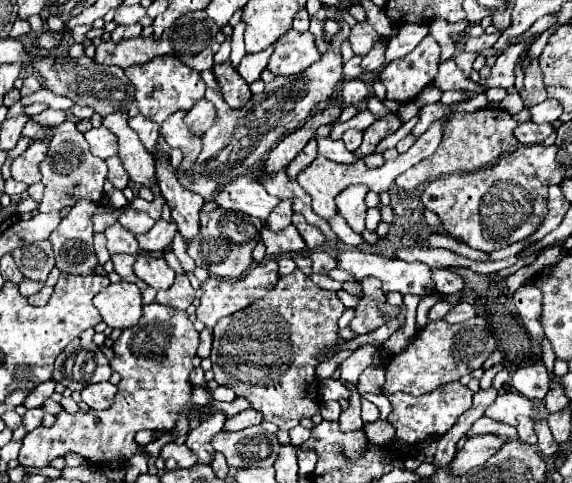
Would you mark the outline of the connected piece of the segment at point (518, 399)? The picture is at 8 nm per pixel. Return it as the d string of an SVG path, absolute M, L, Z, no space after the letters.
M507 391L507 393L499 395L493 405L487 407L485 415L495 419L495 421L501 421L501 423L515 425L519 415L539 419L539 409L537 409L537 403L533 399L523 397L519 393L513 393L513 391Z

